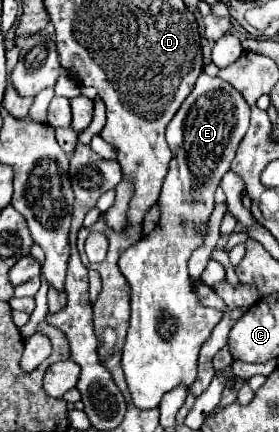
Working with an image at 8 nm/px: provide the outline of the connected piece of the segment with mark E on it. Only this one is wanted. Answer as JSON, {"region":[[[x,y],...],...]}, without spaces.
{"region":[[[205,73],[199,75],[191,95],[183,101],[171,123],[167,125],[167,143],[173,151],[173,159],[169,165],[169,173],[165,177],[159,207],[161,207],[161,223],[139,243],[131,245],[119,257],[119,271],[127,279],[131,287],[131,325],[127,331],[127,341],[121,353],[121,367],[125,373],[125,381],[137,409],[155,409],[161,405],[161,399],[171,389],[185,385],[191,387],[197,379],[197,355],[203,341],[211,335],[213,327],[223,317],[221,311],[207,309],[199,305],[195,289],[191,287],[187,261],[191,253],[203,245],[203,239],[197,235],[195,225],[205,223],[213,213],[213,195],[219,187],[221,177],[229,171],[229,165],[235,157],[237,145],[249,129],[249,105],[229,83],[219,77],[209,77]]]}

